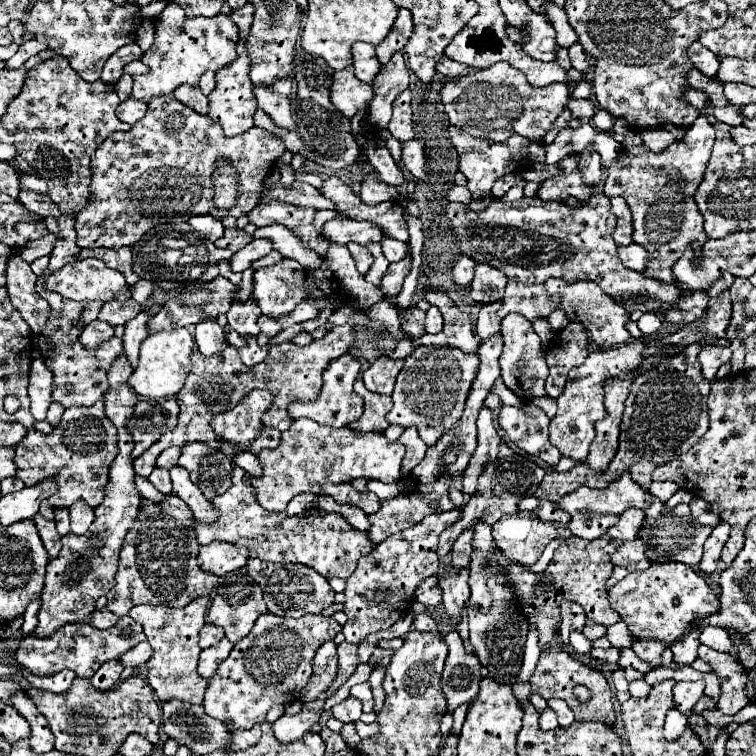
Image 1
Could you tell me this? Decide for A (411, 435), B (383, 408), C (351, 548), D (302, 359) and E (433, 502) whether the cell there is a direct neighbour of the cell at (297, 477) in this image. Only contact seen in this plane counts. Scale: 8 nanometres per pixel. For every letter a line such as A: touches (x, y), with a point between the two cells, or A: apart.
A: touches (403, 456)
B: touches (353, 429)
C: touches (256, 497)
D: touches (289, 426)
E: touches (377, 510)

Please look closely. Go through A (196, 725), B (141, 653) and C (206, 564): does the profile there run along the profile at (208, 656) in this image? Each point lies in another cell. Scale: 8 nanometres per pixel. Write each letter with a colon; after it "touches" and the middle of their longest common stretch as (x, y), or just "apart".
A: apart
B: apart
C: apart

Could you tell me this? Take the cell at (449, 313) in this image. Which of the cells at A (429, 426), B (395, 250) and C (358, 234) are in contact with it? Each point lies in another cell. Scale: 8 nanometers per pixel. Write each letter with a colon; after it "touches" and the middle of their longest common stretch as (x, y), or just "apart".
A: touches (449, 347)
B: apart
C: apart

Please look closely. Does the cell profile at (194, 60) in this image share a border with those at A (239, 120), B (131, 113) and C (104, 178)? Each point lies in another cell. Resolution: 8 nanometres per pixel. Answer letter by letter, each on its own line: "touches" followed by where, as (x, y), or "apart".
A: touches (235, 44)
B: touches (138, 99)
C: touches (159, 96)

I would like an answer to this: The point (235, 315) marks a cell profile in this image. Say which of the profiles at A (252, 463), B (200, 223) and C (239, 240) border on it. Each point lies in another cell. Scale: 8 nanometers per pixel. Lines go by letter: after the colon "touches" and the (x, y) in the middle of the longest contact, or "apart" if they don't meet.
A: apart
B: apart
C: apart

